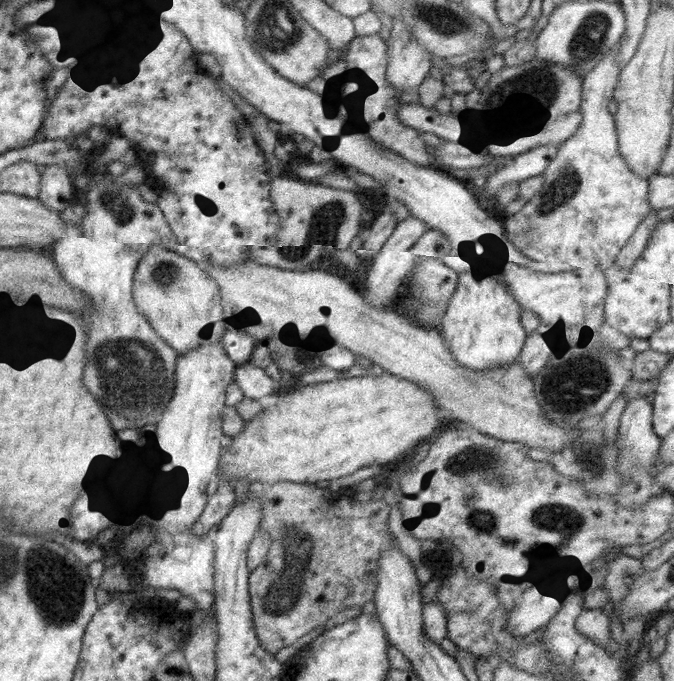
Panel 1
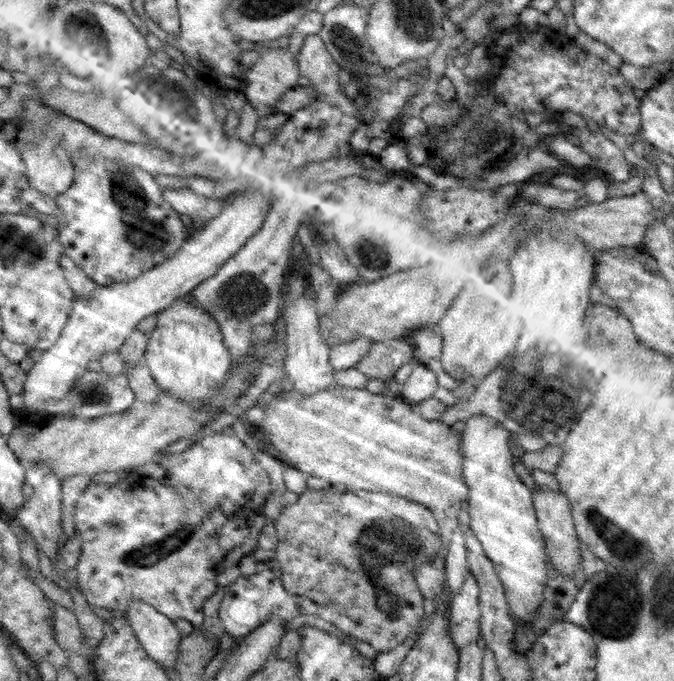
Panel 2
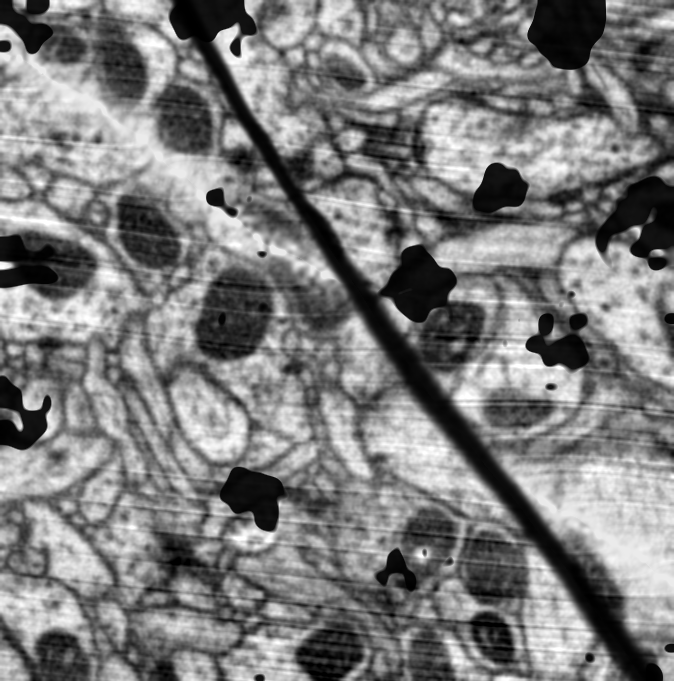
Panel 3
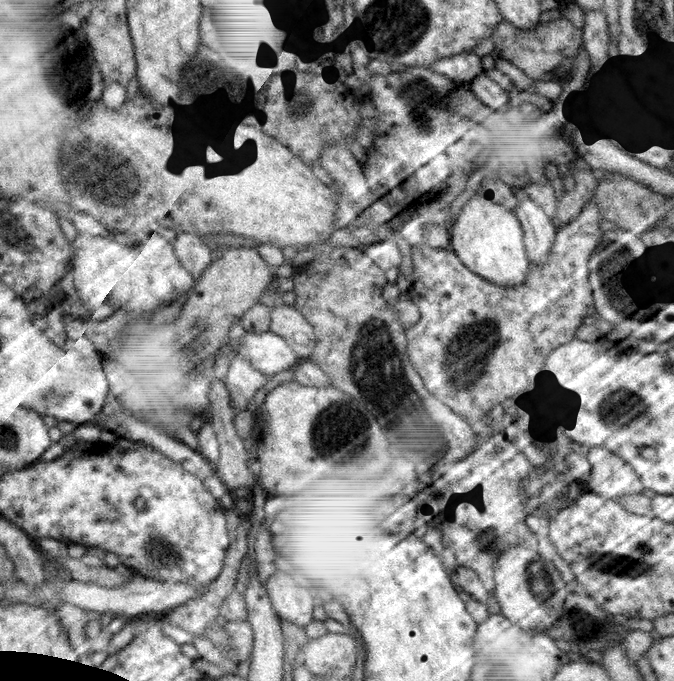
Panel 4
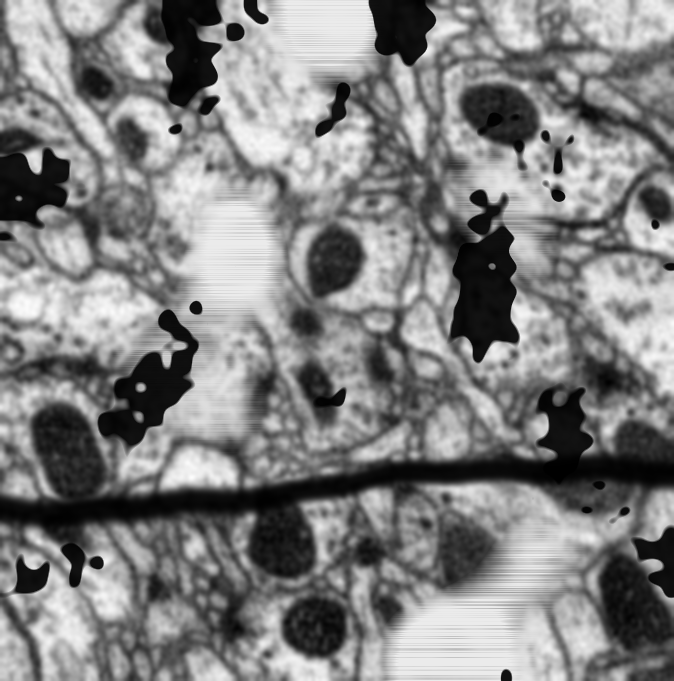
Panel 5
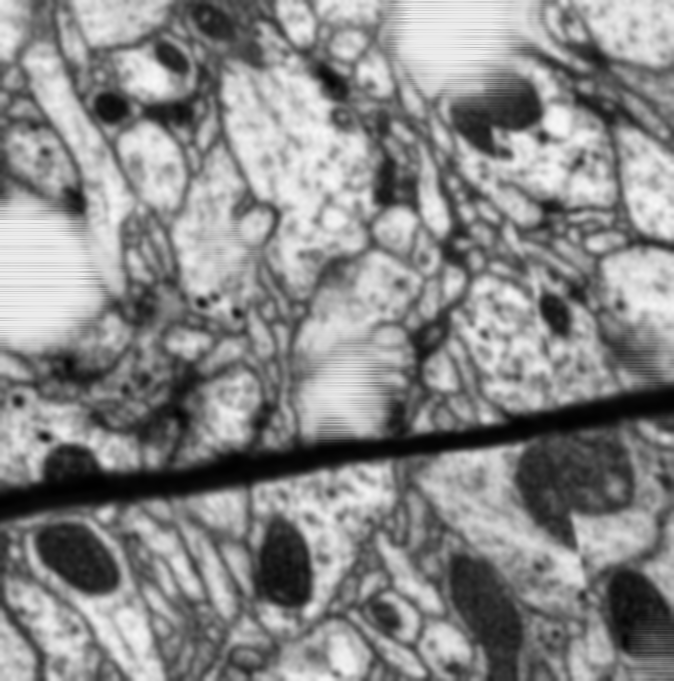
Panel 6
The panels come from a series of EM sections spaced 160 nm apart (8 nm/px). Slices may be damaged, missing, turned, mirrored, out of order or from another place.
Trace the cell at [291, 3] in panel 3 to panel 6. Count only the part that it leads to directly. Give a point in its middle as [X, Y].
[346, 45]

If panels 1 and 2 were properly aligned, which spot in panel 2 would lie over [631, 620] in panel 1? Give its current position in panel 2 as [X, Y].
[38, 626]

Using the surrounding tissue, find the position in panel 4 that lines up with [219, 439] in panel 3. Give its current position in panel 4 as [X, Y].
[487, 241]

